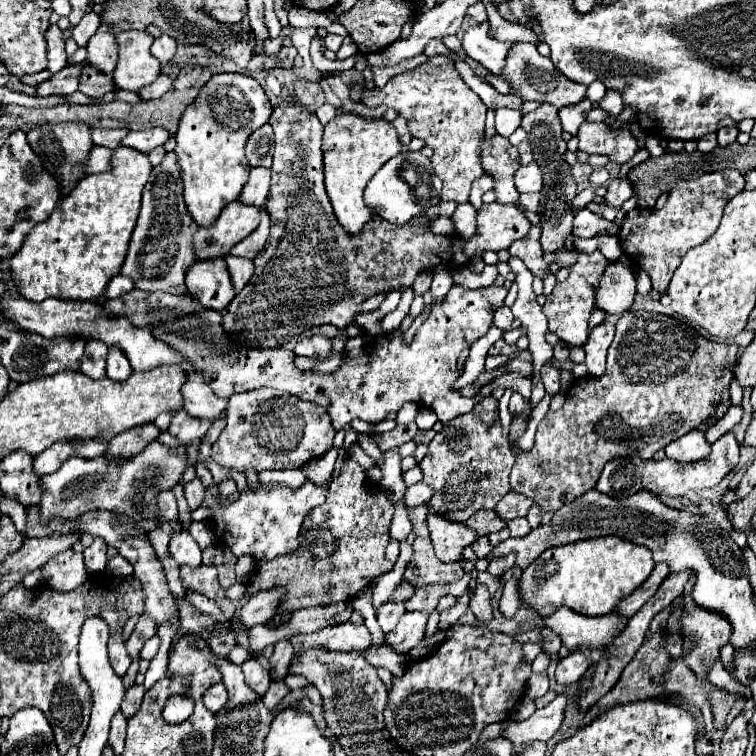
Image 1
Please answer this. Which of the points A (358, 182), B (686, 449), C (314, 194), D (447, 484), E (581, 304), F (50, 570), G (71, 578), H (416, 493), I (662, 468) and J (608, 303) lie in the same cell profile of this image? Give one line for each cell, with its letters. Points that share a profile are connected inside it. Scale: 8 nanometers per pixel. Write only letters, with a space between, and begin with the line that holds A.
A
B
C
D
E
F G
H
I
J

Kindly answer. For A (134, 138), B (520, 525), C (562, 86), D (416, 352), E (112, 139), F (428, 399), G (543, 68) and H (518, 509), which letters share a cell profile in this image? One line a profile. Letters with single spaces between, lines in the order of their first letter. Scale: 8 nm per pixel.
A
B
C G
D F
E
H

